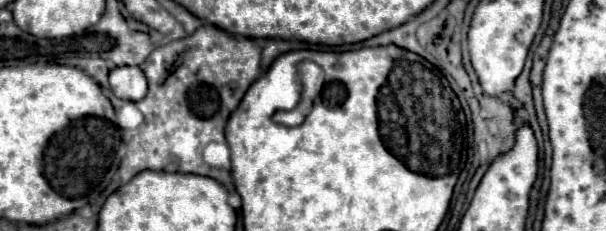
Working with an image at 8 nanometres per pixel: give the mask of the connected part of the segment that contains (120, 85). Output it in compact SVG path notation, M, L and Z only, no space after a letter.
M120 66L110 72L110 88L118 98L138 102L148 92L148 82L138 66Z

